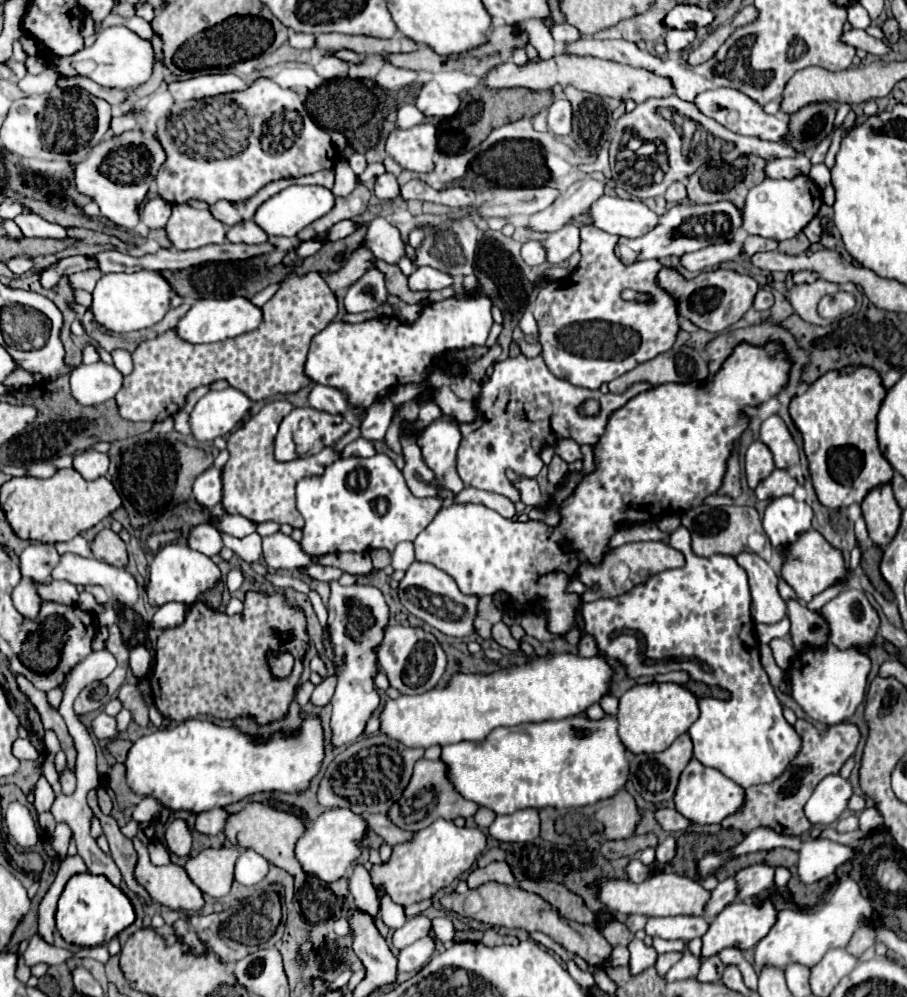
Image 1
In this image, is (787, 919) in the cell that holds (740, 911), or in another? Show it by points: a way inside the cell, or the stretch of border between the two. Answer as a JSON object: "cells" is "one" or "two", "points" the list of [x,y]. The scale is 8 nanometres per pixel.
{"cells":"two","points":[[753,950],[756,944],[764,936],[768,935],[770,928],[776,923],[778,913]]}

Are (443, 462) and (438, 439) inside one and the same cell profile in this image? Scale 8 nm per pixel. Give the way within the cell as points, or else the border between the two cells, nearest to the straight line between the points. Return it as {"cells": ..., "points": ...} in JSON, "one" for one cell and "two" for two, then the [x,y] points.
{"cells":"one","points":[[443,451]]}

